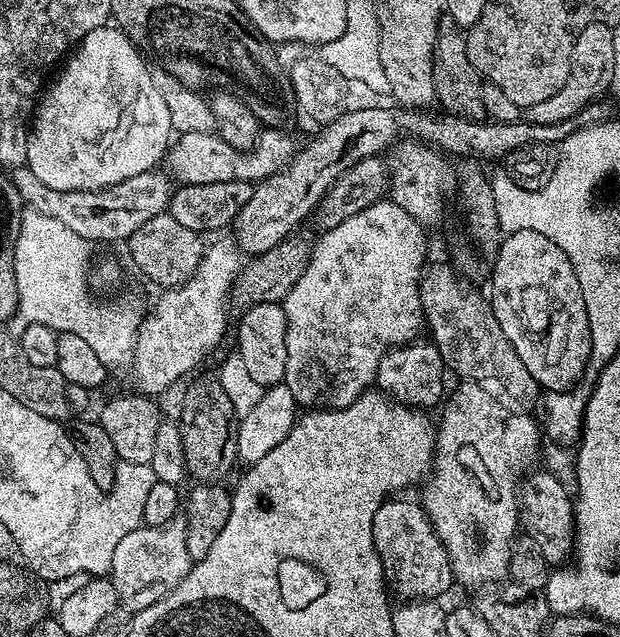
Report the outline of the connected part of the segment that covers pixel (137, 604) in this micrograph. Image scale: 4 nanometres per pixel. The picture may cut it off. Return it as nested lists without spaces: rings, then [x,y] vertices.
[[[178,514],[161,527],[142,526],[121,538],[115,548],[109,579],[115,586],[118,603],[130,612],[141,612],[161,601],[192,568],[187,554],[186,520]]]

